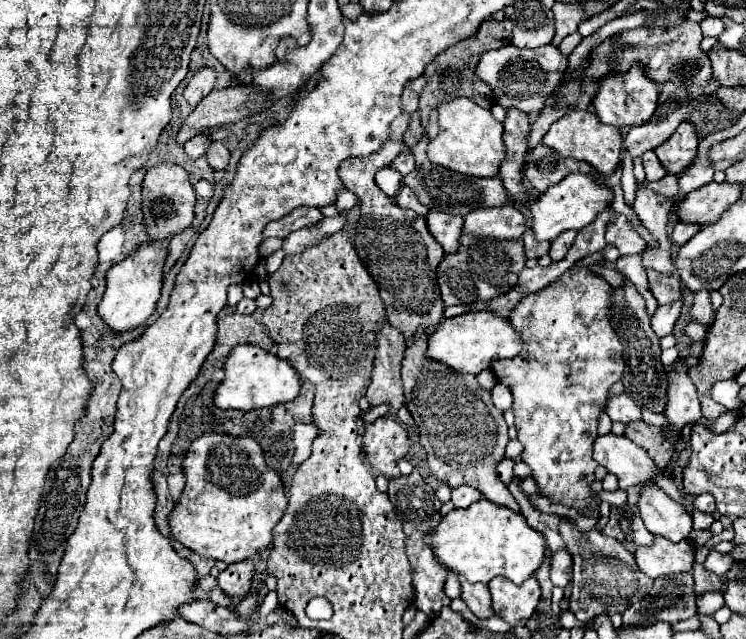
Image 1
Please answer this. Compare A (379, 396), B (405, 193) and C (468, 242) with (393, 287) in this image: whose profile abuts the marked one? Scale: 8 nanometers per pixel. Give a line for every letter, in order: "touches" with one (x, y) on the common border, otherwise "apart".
A: touches (398, 329)
B: touches (407, 208)
C: touches (437, 282)

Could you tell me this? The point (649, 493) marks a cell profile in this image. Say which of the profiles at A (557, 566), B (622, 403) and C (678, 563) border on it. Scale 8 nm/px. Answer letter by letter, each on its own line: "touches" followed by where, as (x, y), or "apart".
A: apart
B: apart
C: touches (669, 538)

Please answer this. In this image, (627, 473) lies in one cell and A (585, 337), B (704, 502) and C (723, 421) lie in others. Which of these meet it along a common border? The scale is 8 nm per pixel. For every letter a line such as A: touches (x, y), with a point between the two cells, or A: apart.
A: touches (592, 452)
B: apart
C: apart

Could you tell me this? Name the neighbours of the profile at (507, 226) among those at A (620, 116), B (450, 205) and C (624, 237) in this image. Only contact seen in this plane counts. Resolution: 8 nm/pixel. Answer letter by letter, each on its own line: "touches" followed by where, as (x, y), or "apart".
A: apart
B: touches (485, 206)
C: apart

